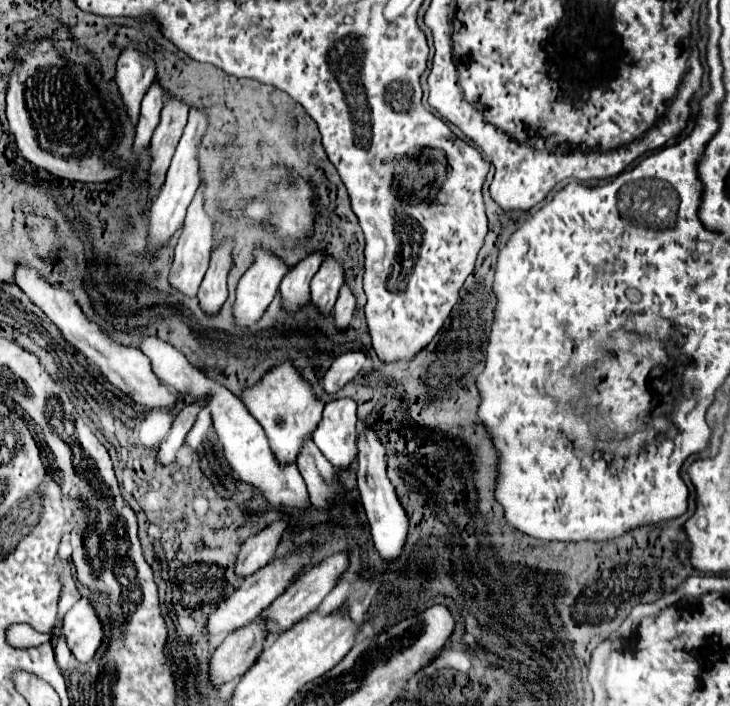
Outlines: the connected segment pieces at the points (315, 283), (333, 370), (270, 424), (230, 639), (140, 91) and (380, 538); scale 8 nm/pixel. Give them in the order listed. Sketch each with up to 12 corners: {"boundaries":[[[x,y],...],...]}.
{"boundaries":[[[326,258],[312,280],[312,304],[330,314],[342,268]],[[342,354],[322,376],[322,390],[336,394],[358,376],[366,356]],[[288,364],[242,402],[278,464],[296,464],[324,404]],[[266,624],[228,634],[210,654],[208,682],[240,678],[268,638]],[[126,48],[116,84],[126,116],[138,122],[140,102],[154,82],[154,64]],[[366,428],[358,490],[374,546],[400,558],[408,514],[386,476],[386,450]]]}

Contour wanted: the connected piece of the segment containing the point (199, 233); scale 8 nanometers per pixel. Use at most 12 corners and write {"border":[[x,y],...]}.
{"border":[[198,190],[168,284],[194,298],[208,270],[212,222]]}

